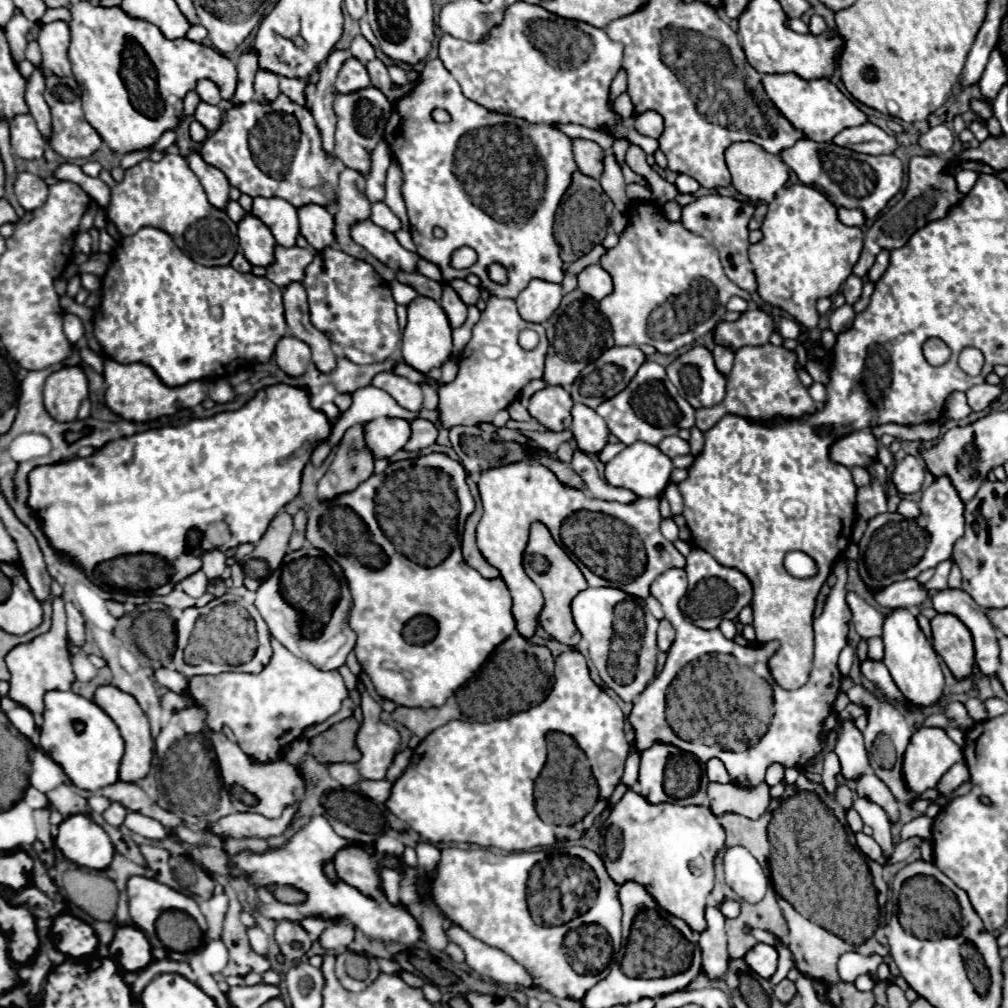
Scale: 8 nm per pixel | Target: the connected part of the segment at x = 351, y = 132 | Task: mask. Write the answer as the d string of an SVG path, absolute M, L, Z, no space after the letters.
M369 86L353 94L335 96L335 114L337 114L337 132L335 132L335 156L347 166L367 176L371 172L371 152L383 140L385 124L393 112L393 106L377 88Z

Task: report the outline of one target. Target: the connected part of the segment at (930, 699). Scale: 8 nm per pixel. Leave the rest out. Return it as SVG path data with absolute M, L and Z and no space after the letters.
M893 610L885 624L883 624L883 644L885 644L885 656L883 662L889 668L889 674L893 678L893 682L897 684L897 688L901 690L901 694L905 696L905 700L927 708L927 706L935 706L939 702L939 698L943 696L943 670L941 670L941 662L931 646L931 642L925 638L925 634L921 632L915 616L905 610Z

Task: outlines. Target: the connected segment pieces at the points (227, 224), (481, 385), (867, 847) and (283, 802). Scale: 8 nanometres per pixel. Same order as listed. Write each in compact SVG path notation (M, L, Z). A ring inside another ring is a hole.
M165 154L163 160L159 160L159 162L153 162L153 160L145 158L137 166L127 168L125 170L125 180L119 182L119 184L113 182L113 178L107 170L101 170L99 178L105 184L109 184L109 188L111 188L111 204L109 204L111 214L107 212L107 216L111 218L111 222L119 228L119 232L123 236L131 236L133 232L137 232L143 226L153 226L153 228L159 228L159 230L167 232L175 240L175 244L191 260L195 260L203 266L227 266L233 260L233 256L237 252L237 246L239 246L235 224L231 222L231 218L223 210L217 210L209 204L209 200L205 196L205 190L201 188L201 182L191 172L187 160L181 154Z
M511 298L487 300L487 308L473 328L473 336L465 346L459 362L459 374L451 384L439 388L439 408L437 418L443 428L453 428L457 424L477 426L483 422L493 422L493 416L507 408L523 390L523 386L535 378L543 376L543 362L547 354L545 328L541 324L525 322ZM531 328L539 334L539 346L531 352L523 350L517 342L521 330Z
M859 832L855 838L857 838L857 846L859 846L859 850L861 850L867 858L871 858L871 860L875 860L875 862L883 862L881 848L879 848L879 844L877 844L871 836L865 836L863 832Z
M211 732L211 740L213 740L213 748L217 752L217 760L219 760L219 768L221 768L221 776L223 776L223 782L225 786L233 786L233 784L239 784L243 786L249 794L253 794L257 798L257 804L255 806L249 806L247 812L257 812L265 818L277 818L285 806L291 806L291 804L299 804L303 800L303 794L305 794L305 782L303 782L303 776L298 769L301 767L302 759L305 758L306 753L309 751L309 741L303 737L293 741L285 751L287 752L279 762L273 762L273 764L255 764L249 760L249 756L243 754L243 750L227 740L225 734L217 734L217 732Z

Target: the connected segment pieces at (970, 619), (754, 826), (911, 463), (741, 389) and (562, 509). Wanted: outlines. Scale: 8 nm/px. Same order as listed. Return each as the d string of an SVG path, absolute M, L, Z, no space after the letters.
M941 590L933 598L933 608L939 614L957 616L971 632L975 644L975 664L985 676L995 676L999 668L999 636L987 612L973 604L973 598L961 590Z
M725 814L725 816L719 816L719 824L723 826L723 830L727 832L727 842L725 842L725 848L733 848L733 846L743 846L747 848L761 866L767 866L767 860L761 860L761 836L767 836L767 834L761 834L761 830L765 828L765 824L761 824L763 818L759 820L749 820L745 816L737 816L737 814Z
M905 456L901 462L895 464L891 472L891 484L897 488L899 494L915 494L921 490L925 480L923 464L915 456Z
M755 346L755 348L741 348L735 352L733 370L727 376L727 394L723 402L713 408L699 408L697 410L697 428L701 432L711 430L725 414L741 416L753 424L771 426L775 420L801 420L809 414L815 414L819 406L809 396L807 388L801 384L795 368L795 350L787 350L783 346Z
M509 464L491 468L489 472L483 472L477 482L481 502L483 502L483 518L477 524L477 548L481 556L499 570L503 582L507 584L511 596L513 596L513 618L517 632L523 638L533 638L533 634L539 628L539 614L543 610L543 596L541 590L535 586L535 582L525 574L523 568L523 552L529 538L529 526L531 522L543 522L553 536L553 540L567 550L567 554L577 562L579 570L587 576L589 586L611 586L621 588L637 598L647 598L651 582L671 570L671 568L683 568L685 556L681 556L673 542L665 540L659 532L661 516L659 516L659 500L653 498L639 498L635 504L619 504L619 502L605 502L599 498L585 496L585 492L573 492L573 488L565 488L553 472L547 468L541 468L541 464Z

